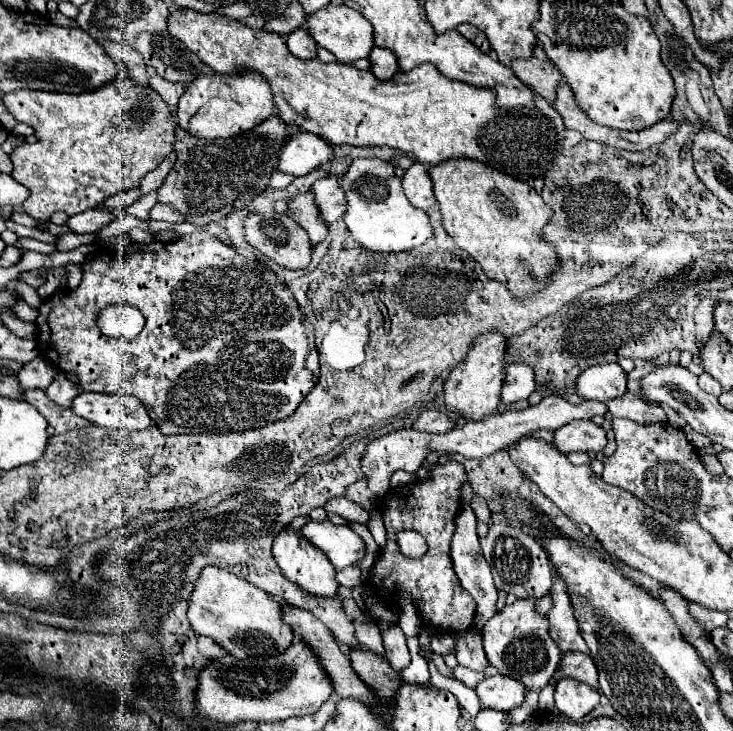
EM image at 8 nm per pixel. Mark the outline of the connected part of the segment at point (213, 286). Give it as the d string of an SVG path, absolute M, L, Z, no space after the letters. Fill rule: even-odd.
M201 231L193 235L183 235L175 243L149 243L149 245L137 245L137 243L127 243L125 249L119 251L101 251L93 259L83 263L83 279L77 289L61 289L55 295L47 297L43 305L39 307L39 317L35 321L37 325L37 345L41 349L41 355L55 363L63 373L77 373L79 381L83 383L83 391L93 391L93 393L117 393L117 395L133 395L137 397L155 425L161 429L163 435L175 435L175 433L213 433L213 431L245 431L253 427L261 427L279 419L285 419L291 415L303 397L311 391L313 381L319 377L319 355L315 349L315 337L311 331L309 323L303 323L301 311L295 305L295 299L291 291L277 281L273 271L267 271L261 261L249 259L245 255L239 255L233 247L223 245L221 241L215 239ZM117 303L129 303L137 307L143 317L145 317L145 327L135 339L123 339L123 337L107 337L101 333L97 325L97 317L101 311L109 305Z

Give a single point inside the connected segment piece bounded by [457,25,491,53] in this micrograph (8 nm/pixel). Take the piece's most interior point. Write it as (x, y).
(473, 34)

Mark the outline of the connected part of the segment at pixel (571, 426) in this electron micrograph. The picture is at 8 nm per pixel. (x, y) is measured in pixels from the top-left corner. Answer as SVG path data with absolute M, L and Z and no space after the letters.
M571 421L555 429L553 443L559 451L601 451L607 445L605 431L591 421Z

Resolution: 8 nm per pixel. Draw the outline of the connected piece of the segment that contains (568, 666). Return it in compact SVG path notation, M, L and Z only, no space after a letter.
M563 653L563 659L559 663L557 673L553 677L559 681L564 677L573 677L581 683L587 683L593 689L599 689L597 683L597 667L593 663L593 659L585 653Z

